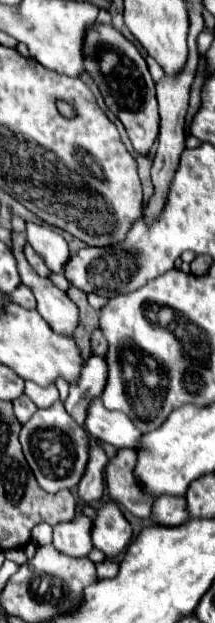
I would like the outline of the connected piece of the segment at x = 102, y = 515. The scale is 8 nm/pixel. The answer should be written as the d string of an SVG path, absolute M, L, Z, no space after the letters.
M107 502L97 510L91 538L93 546L99 548L107 558L117 558L121 552L125 552L133 538L133 528L115 502Z

